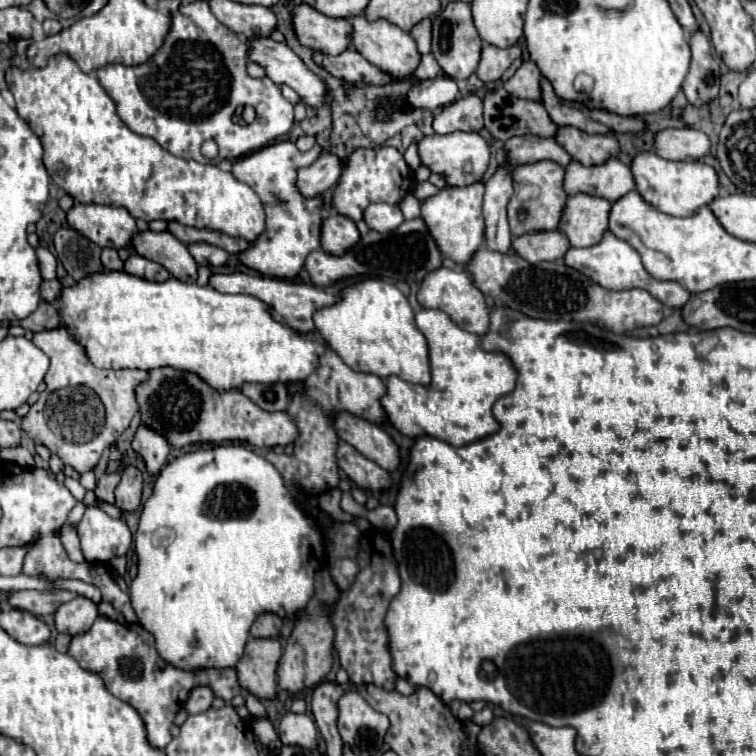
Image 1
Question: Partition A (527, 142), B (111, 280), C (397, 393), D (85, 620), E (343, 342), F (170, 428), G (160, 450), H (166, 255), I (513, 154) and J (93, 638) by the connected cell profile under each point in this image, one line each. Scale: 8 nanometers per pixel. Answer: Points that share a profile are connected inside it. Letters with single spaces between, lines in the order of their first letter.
A I
B
C
D
E
F
G
H
J

